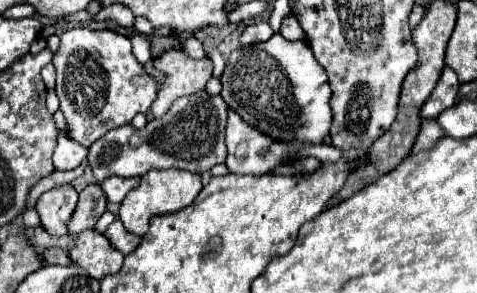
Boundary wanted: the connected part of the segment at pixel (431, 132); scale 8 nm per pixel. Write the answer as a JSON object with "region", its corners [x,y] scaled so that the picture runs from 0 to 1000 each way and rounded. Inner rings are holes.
{"region":[[[889,406],[885,433],[881,433],[881,454],[876,454],[872,481],[868,481],[864,522],[881,522],[889,509],[906,509],[927,468],[935,468],[935,447],[914,420],[914,406]]]}

